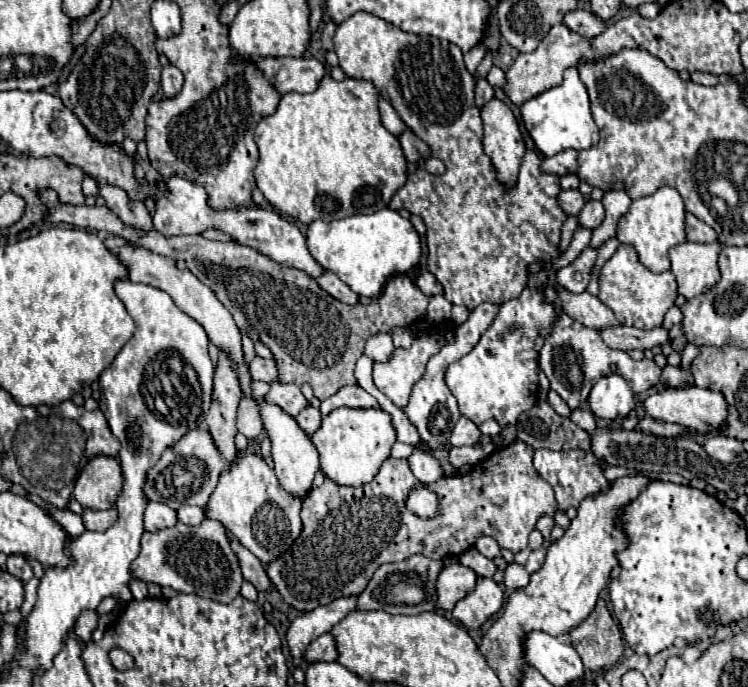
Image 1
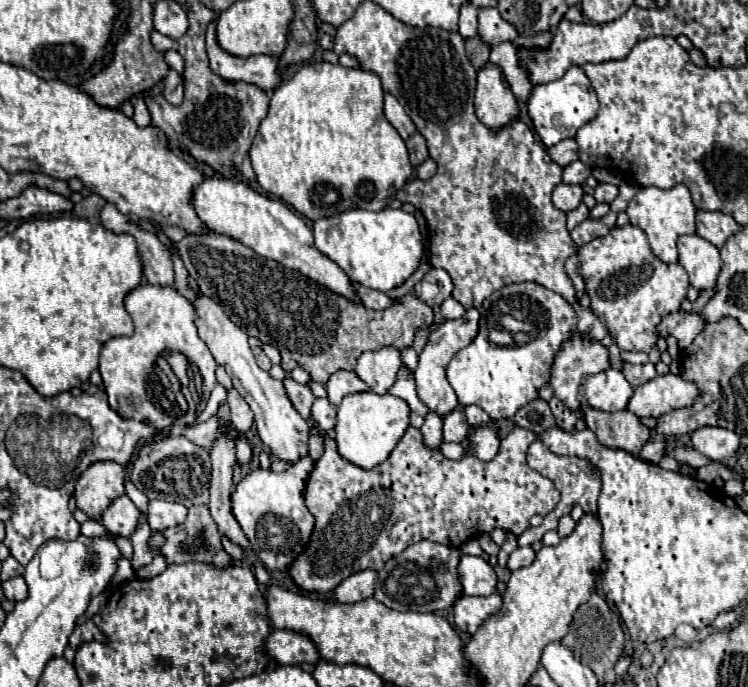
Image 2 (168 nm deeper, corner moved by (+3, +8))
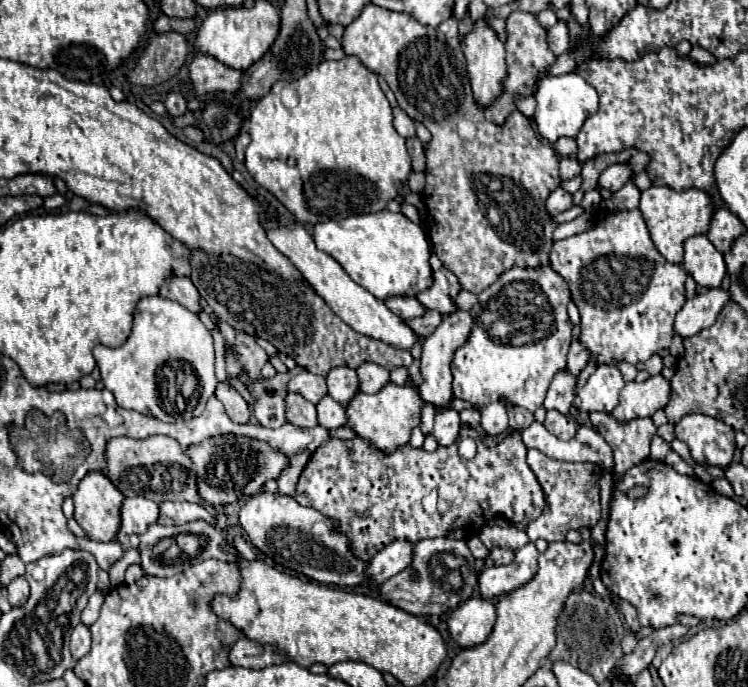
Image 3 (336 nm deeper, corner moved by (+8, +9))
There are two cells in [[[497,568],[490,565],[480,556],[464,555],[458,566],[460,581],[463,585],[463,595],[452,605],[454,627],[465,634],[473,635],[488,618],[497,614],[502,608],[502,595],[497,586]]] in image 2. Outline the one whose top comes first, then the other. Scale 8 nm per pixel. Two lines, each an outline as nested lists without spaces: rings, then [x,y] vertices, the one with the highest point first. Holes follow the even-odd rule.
[[[464,555],[458,566],[463,594],[467,596],[491,596],[500,590],[497,586],[497,568],[480,556]]]
[[[501,590],[491,596],[467,596],[463,594],[452,605],[454,627],[465,634],[473,635],[488,618],[502,608]]]

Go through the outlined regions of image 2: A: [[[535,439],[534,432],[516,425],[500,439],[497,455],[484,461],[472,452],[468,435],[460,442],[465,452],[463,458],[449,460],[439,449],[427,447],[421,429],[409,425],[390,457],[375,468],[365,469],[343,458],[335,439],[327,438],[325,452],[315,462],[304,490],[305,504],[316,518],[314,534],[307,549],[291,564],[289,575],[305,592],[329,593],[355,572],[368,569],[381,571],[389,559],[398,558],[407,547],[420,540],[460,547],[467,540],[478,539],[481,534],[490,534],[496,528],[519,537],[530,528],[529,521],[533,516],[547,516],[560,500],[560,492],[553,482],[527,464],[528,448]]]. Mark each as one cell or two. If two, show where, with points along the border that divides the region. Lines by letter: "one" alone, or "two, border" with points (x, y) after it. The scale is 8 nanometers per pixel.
A: one

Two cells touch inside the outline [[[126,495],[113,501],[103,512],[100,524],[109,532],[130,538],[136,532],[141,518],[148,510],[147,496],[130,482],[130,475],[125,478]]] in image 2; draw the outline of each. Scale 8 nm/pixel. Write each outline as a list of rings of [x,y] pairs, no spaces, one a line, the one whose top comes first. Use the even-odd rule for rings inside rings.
[[[128,473],[125,478],[125,492],[126,496],[129,496],[130,500],[139,507],[139,510],[141,510],[144,515],[148,510],[150,500],[148,500],[147,496],[145,496],[141,490],[138,490],[138,488],[130,482],[130,475]]]
[[[120,496],[103,512],[100,524],[109,532],[130,538],[136,532],[143,517],[139,507],[130,500],[129,496]]]

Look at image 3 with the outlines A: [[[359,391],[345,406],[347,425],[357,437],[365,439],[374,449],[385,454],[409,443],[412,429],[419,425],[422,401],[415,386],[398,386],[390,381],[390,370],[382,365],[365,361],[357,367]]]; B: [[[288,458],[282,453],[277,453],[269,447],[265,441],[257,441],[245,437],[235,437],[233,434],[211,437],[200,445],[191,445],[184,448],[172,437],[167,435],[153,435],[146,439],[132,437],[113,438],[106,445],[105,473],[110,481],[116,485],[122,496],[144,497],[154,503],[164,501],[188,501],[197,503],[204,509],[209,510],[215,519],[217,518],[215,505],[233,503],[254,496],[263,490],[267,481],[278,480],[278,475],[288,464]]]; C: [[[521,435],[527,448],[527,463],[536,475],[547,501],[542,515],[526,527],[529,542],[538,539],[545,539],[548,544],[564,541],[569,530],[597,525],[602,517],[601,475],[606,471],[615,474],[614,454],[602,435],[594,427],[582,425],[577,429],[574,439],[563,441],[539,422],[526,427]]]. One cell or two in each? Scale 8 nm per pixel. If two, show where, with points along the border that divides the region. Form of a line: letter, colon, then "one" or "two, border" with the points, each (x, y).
A: two, border (390, 383), (386, 383), (377, 392), (373, 393), (359, 390)
B: two, border (185, 448), (185, 453), (194, 469), (198, 493), (214, 506)
C: two, border (527, 449), (537, 448), (556, 460), (595, 463), (603, 471)

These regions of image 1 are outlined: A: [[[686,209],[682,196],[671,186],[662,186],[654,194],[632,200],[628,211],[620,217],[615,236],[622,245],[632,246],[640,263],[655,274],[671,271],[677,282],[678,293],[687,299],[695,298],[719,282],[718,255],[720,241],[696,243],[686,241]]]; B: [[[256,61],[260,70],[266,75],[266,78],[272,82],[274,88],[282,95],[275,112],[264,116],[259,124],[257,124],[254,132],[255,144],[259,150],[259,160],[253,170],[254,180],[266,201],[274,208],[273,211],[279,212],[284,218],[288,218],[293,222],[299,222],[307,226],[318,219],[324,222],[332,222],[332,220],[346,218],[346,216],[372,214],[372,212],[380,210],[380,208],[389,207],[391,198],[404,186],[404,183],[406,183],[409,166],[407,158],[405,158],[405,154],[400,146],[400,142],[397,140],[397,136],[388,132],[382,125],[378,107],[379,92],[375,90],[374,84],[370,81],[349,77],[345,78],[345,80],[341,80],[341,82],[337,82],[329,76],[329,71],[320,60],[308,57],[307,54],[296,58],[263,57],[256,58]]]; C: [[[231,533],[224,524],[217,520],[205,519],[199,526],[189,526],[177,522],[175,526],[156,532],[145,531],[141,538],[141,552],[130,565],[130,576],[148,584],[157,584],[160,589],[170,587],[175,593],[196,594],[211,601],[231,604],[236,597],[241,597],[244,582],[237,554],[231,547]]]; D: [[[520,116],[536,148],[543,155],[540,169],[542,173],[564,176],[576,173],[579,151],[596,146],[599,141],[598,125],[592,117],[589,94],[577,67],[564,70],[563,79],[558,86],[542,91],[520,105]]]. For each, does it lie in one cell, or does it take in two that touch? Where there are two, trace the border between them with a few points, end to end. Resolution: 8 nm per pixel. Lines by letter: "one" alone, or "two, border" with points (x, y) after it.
A: two, border (685, 241), (674, 245), (667, 252), (670, 270)
B: two, border (328, 75), (319, 82), (317, 88), (313, 91), (288, 91), (282, 95)
C: one
D: two, border (578, 151), (573, 148), (567, 148), (553, 155), (543, 157)

